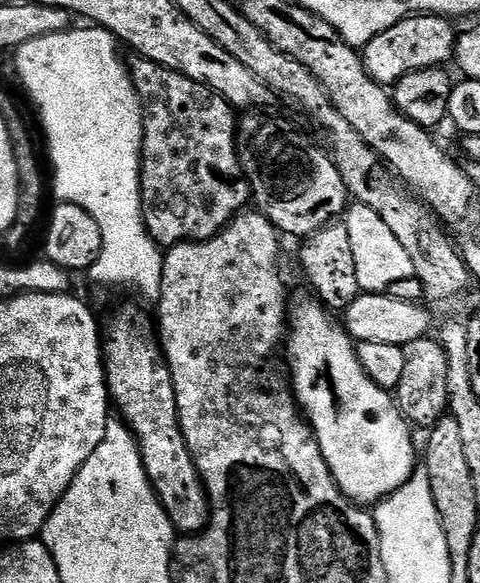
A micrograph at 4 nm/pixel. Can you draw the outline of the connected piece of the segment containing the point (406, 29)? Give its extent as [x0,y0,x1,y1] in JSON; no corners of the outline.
[360,16,456,86]

